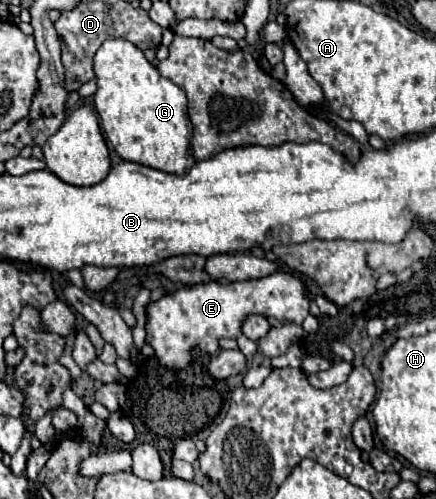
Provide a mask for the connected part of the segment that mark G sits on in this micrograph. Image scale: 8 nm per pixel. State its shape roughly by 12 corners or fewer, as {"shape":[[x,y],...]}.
{"shape":[[126,39],[94,55],[124,161],[194,165],[186,93]]}

